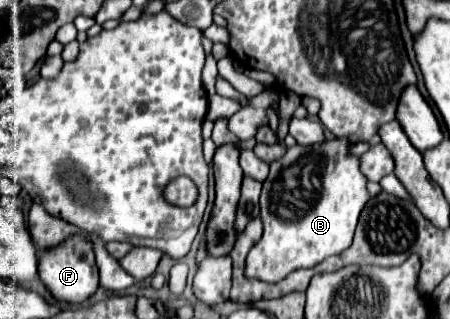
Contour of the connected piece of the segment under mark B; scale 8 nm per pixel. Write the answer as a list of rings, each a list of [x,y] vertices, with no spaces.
[[[333,138],[323,140],[313,146],[291,146],[287,152],[271,162],[271,172],[263,182],[261,192],[261,220],[263,220],[263,236],[251,248],[247,256],[245,274],[249,278],[257,278],[263,282],[283,280],[289,272],[297,268],[313,268],[329,256],[341,254],[353,242],[357,218],[363,206],[369,202],[367,178],[359,170],[359,156],[351,154],[349,138]]]

